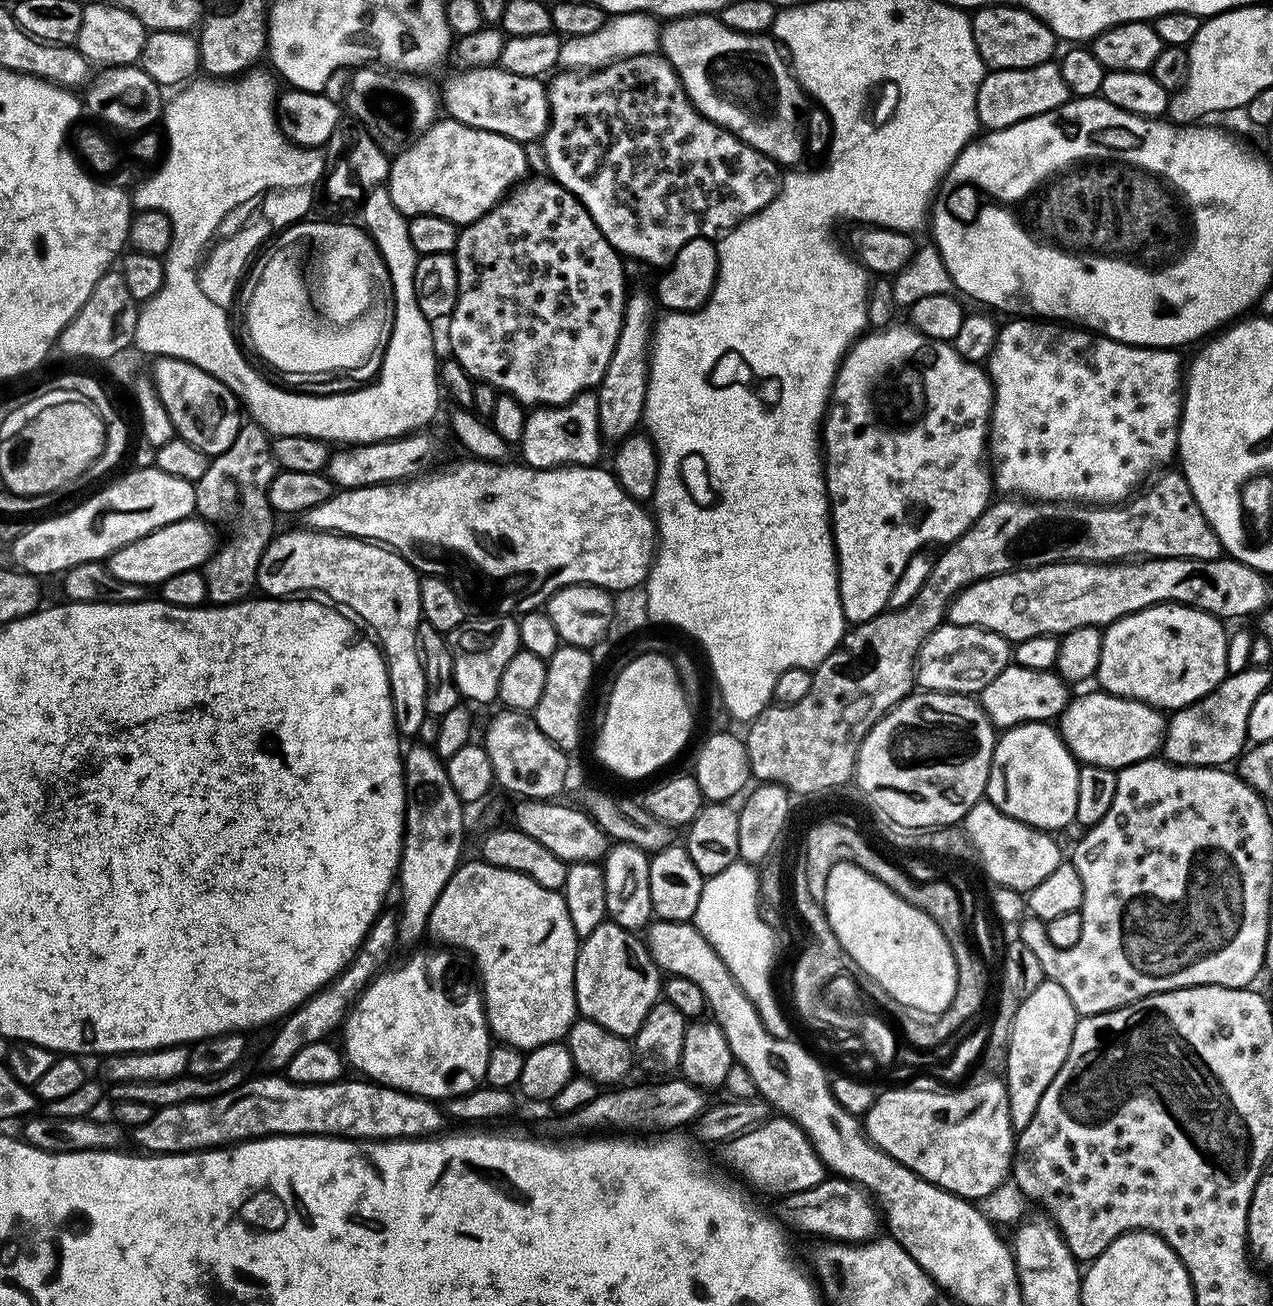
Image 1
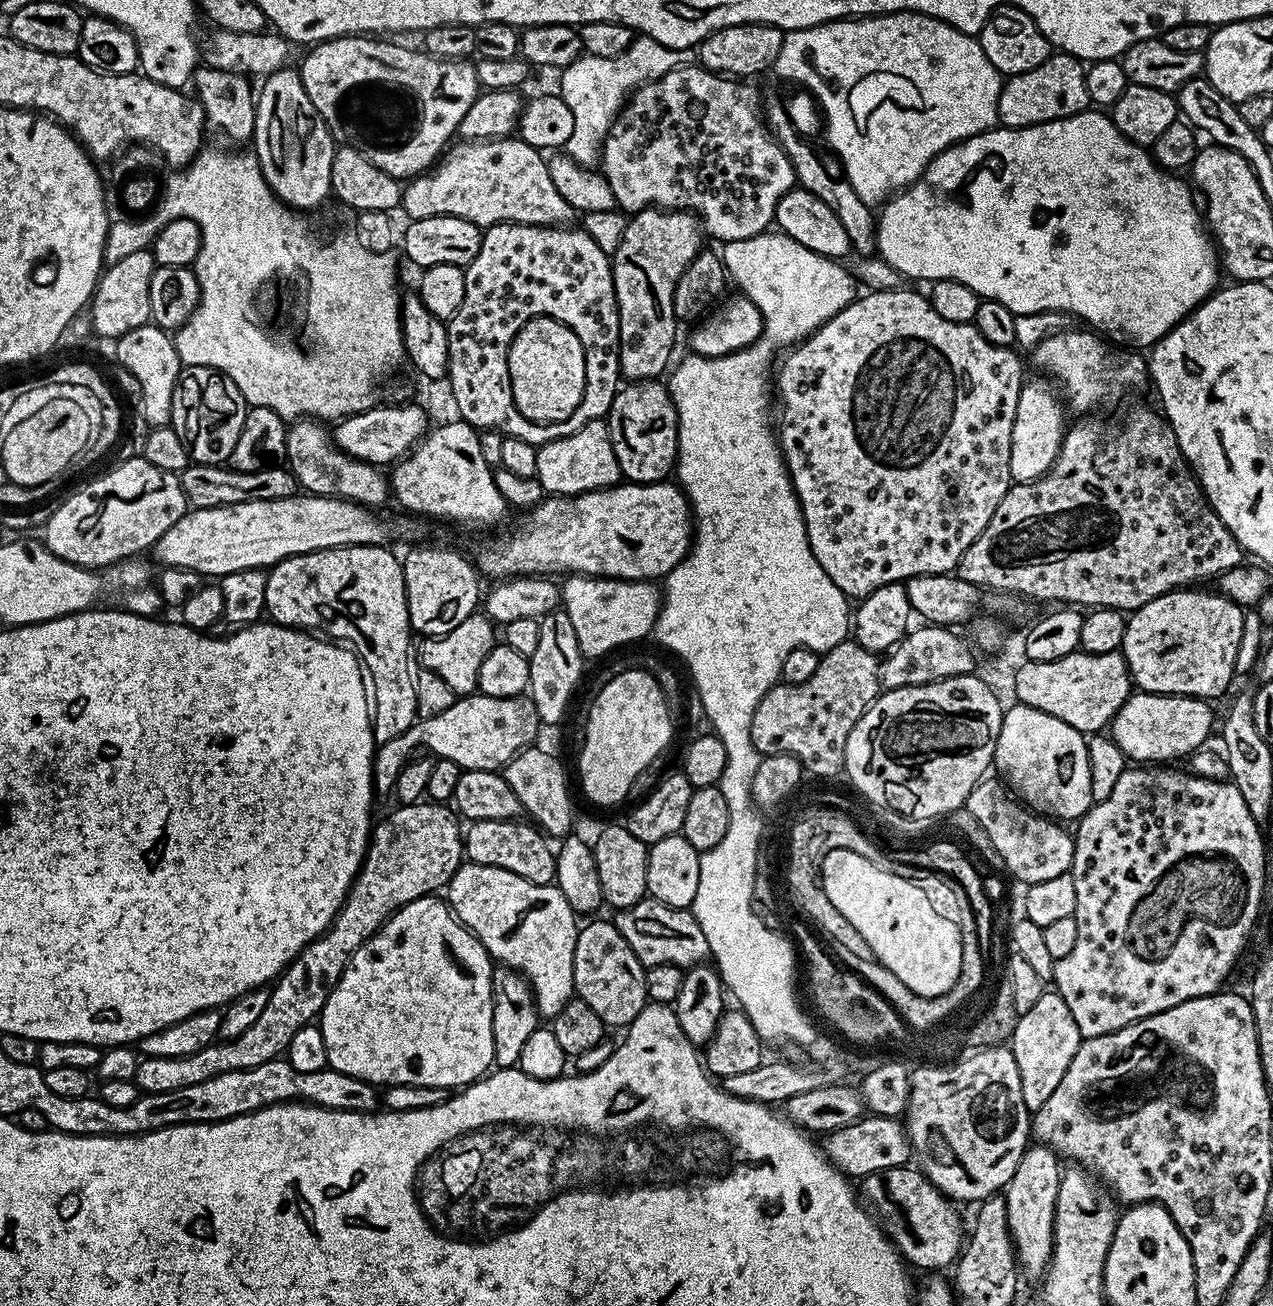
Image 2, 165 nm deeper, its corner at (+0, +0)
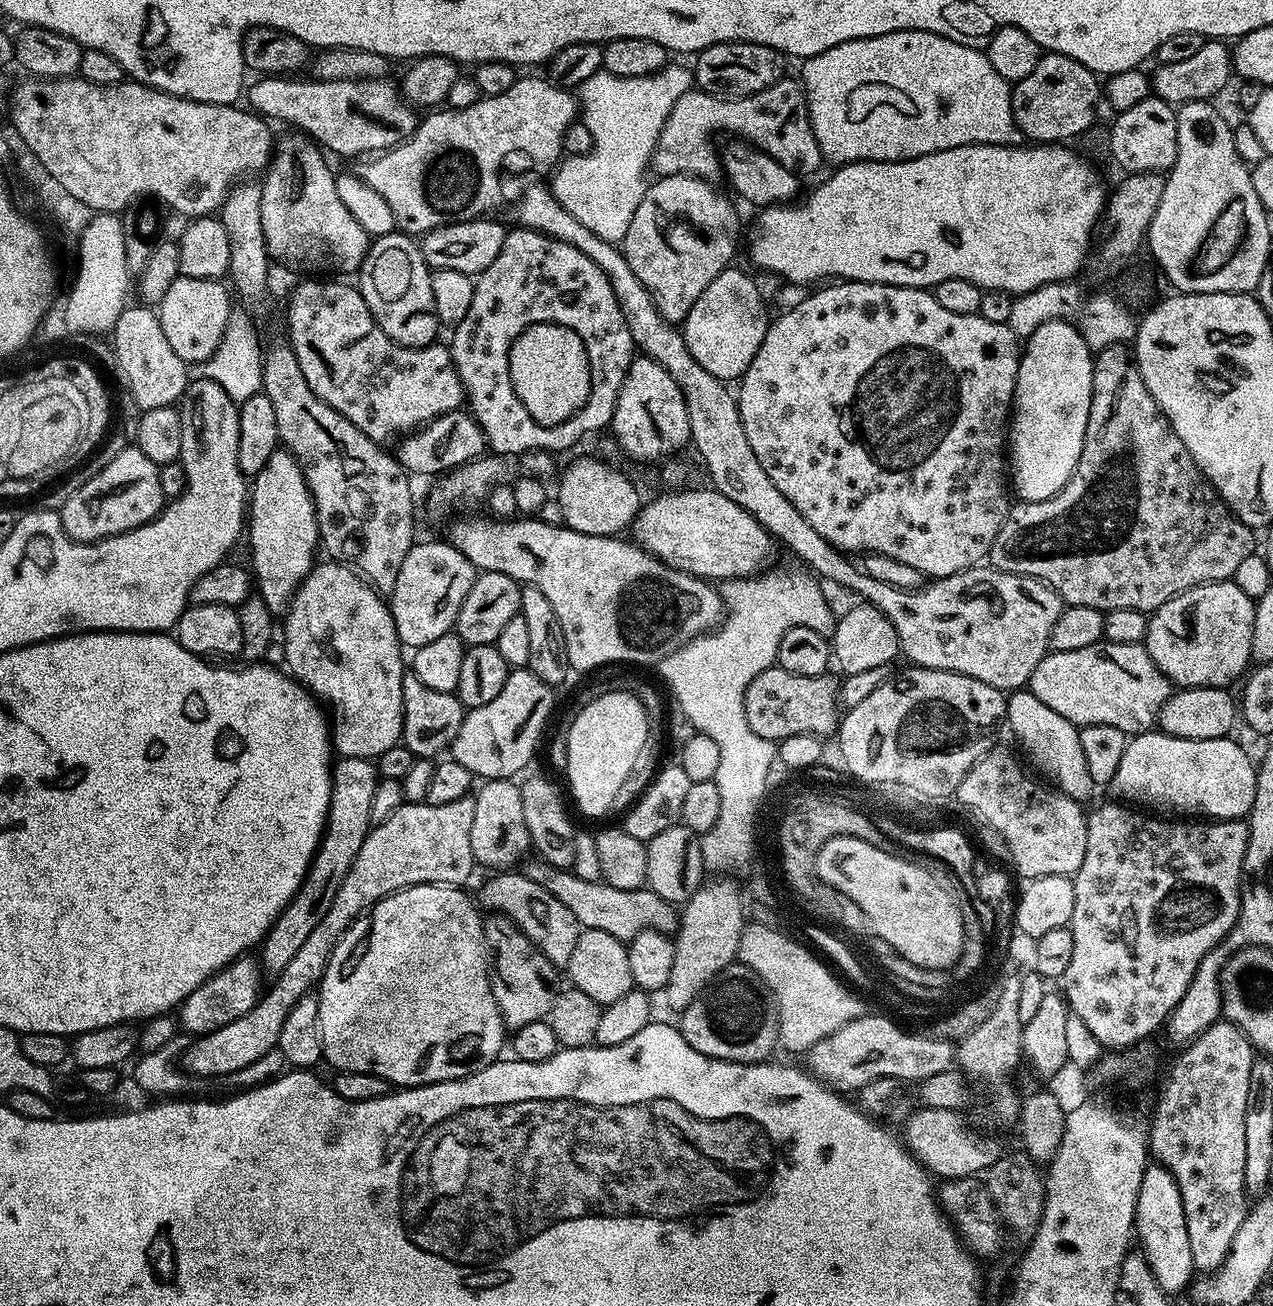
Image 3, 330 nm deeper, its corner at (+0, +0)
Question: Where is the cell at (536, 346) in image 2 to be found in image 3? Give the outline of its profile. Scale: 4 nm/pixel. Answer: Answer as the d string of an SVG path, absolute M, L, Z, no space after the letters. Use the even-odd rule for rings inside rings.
M520 328L506 348L506 364L514 380L510 392L536 430L562 428L588 408L594 394L594 368L586 338L578 328Z

